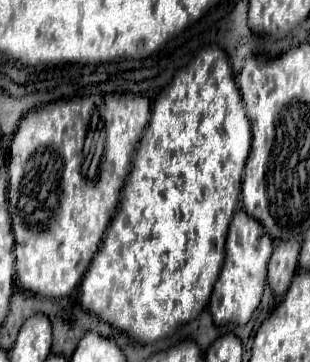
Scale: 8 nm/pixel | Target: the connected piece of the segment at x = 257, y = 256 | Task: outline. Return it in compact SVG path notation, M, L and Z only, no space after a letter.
M236 210L232 216L228 238L226 238L226 258L222 264L222 272L214 284L210 296L210 312L216 324L246 324L254 310L260 304L262 290L266 286L266 266L272 254L272 238L256 218L244 214L244 210Z

